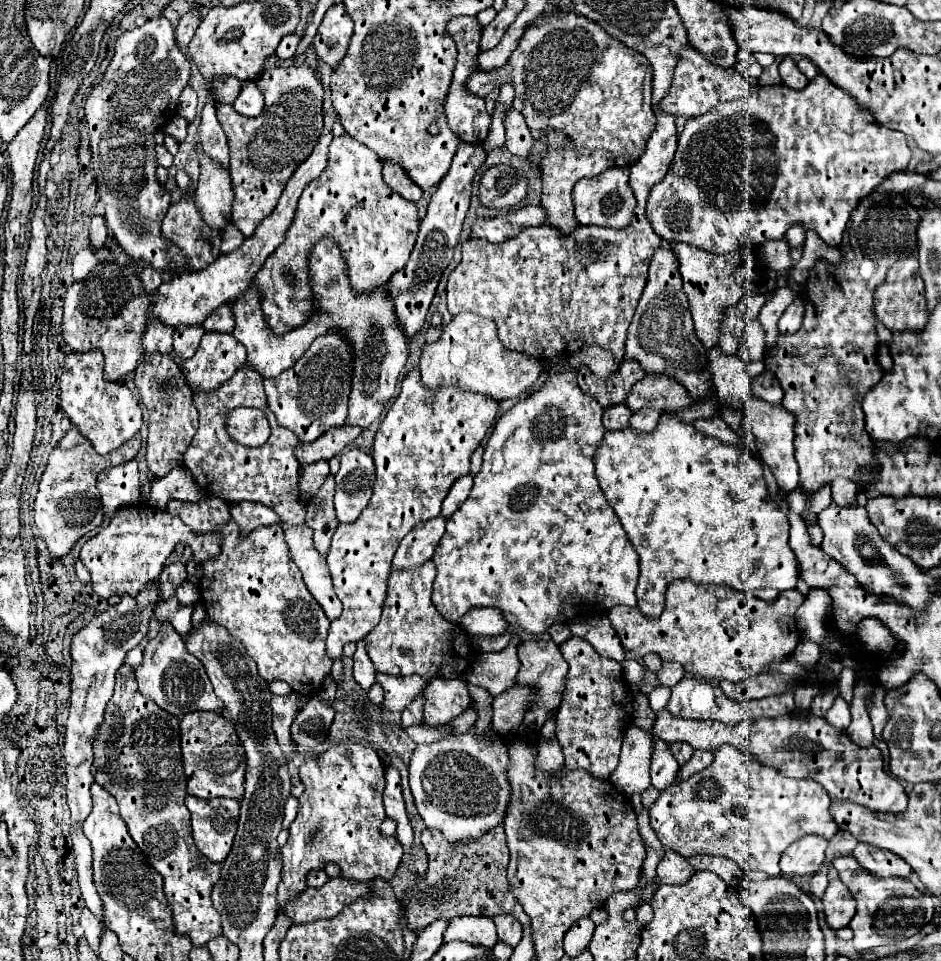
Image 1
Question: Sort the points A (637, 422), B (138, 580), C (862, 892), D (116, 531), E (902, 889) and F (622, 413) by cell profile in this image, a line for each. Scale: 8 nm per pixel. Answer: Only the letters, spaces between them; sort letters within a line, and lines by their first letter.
A
B D
C E
F

